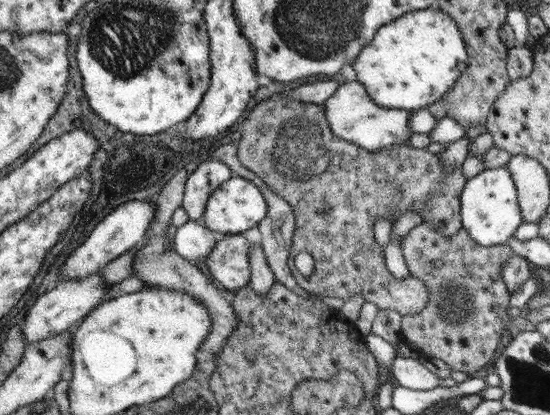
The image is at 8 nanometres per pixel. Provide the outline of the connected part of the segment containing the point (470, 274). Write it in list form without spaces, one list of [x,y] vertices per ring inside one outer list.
[[[421,224],[417,228],[411,228],[411,232],[403,238],[401,252],[409,274],[423,280],[431,290],[429,302],[419,314],[401,318],[401,336],[413,342],[415,346],[419,346],[423,350],[423,356],[433,356],[447,362],[453,372],[463,372],[469,376],[487,374],[487,364],[491,364],[491,360],[495,360],[495,356],[501,354],[501,350],[509,340],[505,336],[509,332],[509,326],[503,324],[503,316],[499,316],[499,308],[509,306],[511,300],[511,294],[503,280],[503,266],[507,260],[515,256],[511,246],[503,244],[503,246],[483,248],[475,240],[471,240],[467,230],[463,228],[453,238],[445,238],[429,224]]]

